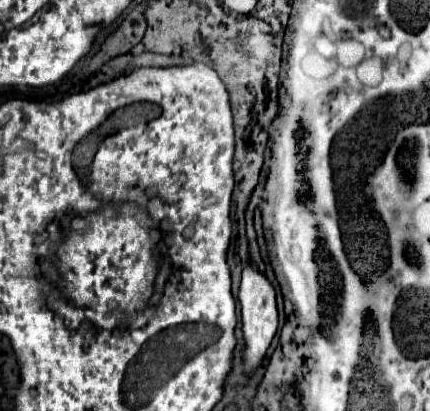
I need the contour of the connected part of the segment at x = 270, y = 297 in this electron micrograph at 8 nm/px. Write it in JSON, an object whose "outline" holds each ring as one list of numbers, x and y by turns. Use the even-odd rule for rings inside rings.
{"outline":[[248,263,242,271,242,285,240,285,240,307,242,307,242,323,244,323,244,339,246,339,246,349,244,349,244,363,246,371,254,371,258,363,262,361,266,349,270,347,276,331,278,331,278,305,276,305,276,289,268,281,264,273,258,271,254,263]]}

